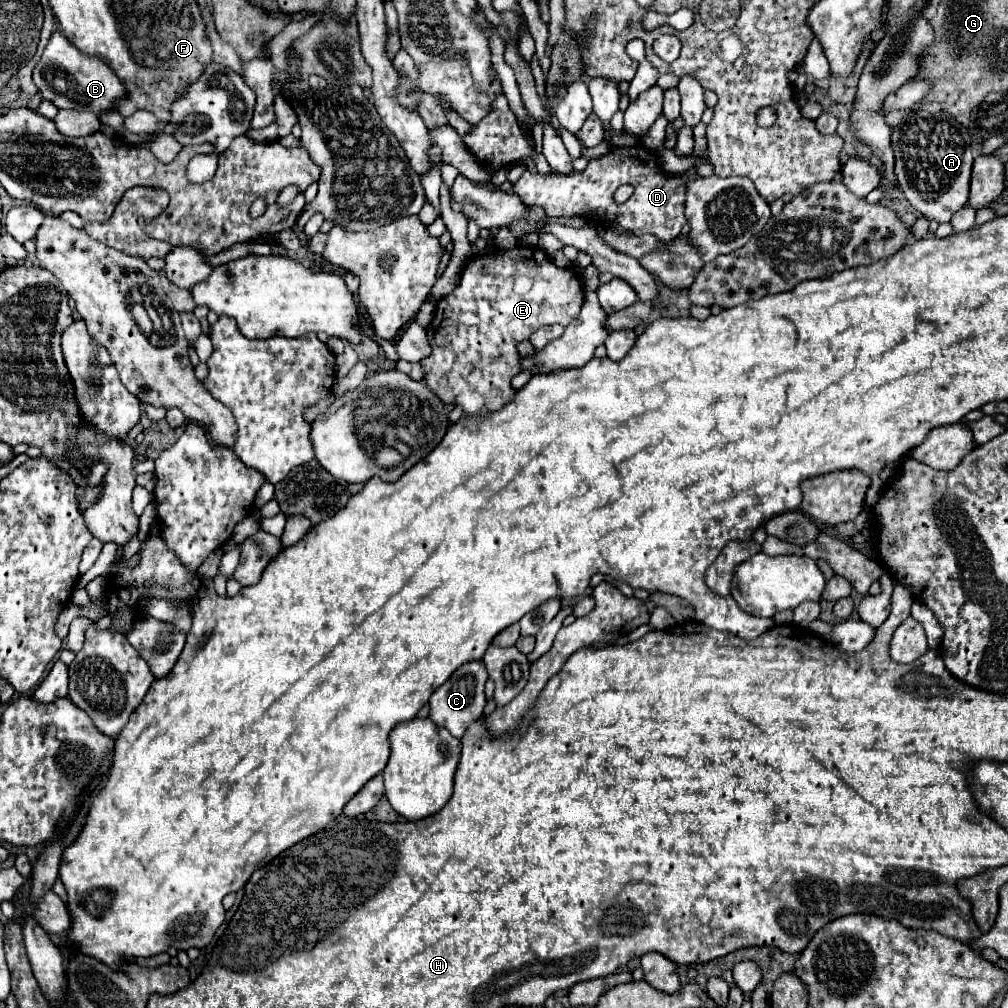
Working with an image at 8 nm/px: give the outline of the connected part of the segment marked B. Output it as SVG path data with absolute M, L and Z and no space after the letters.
M56 30L40 58L40 62L34 68L34 82L42 94L44 100L52 102L56 108L70 108L80 112L110 112L114 108L114 102L120 98L126 98L128 92L120 78L112 72L112 68L102 62L96 56L80 52L72 42L68 42L60 30Z

